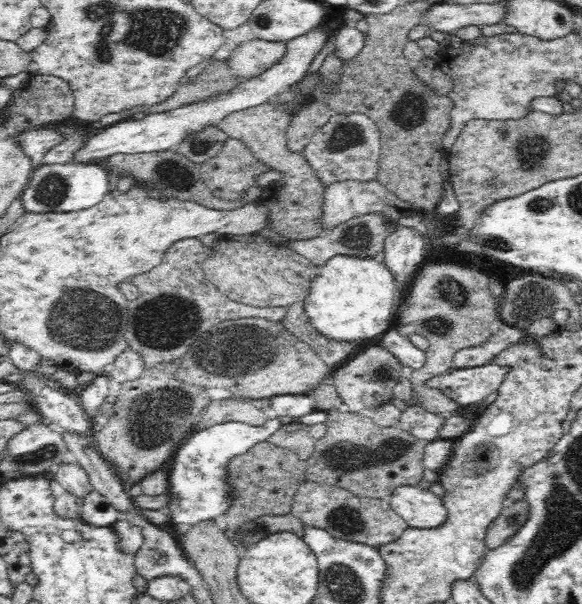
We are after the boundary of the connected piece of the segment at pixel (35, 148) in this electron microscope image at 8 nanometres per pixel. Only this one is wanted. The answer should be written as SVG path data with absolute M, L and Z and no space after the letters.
M45 127L34 131L28 131L18 136L18 143L28 153L33 161L34 168L43 164L42 158L57 144L62 142L63 136L53 127Z

